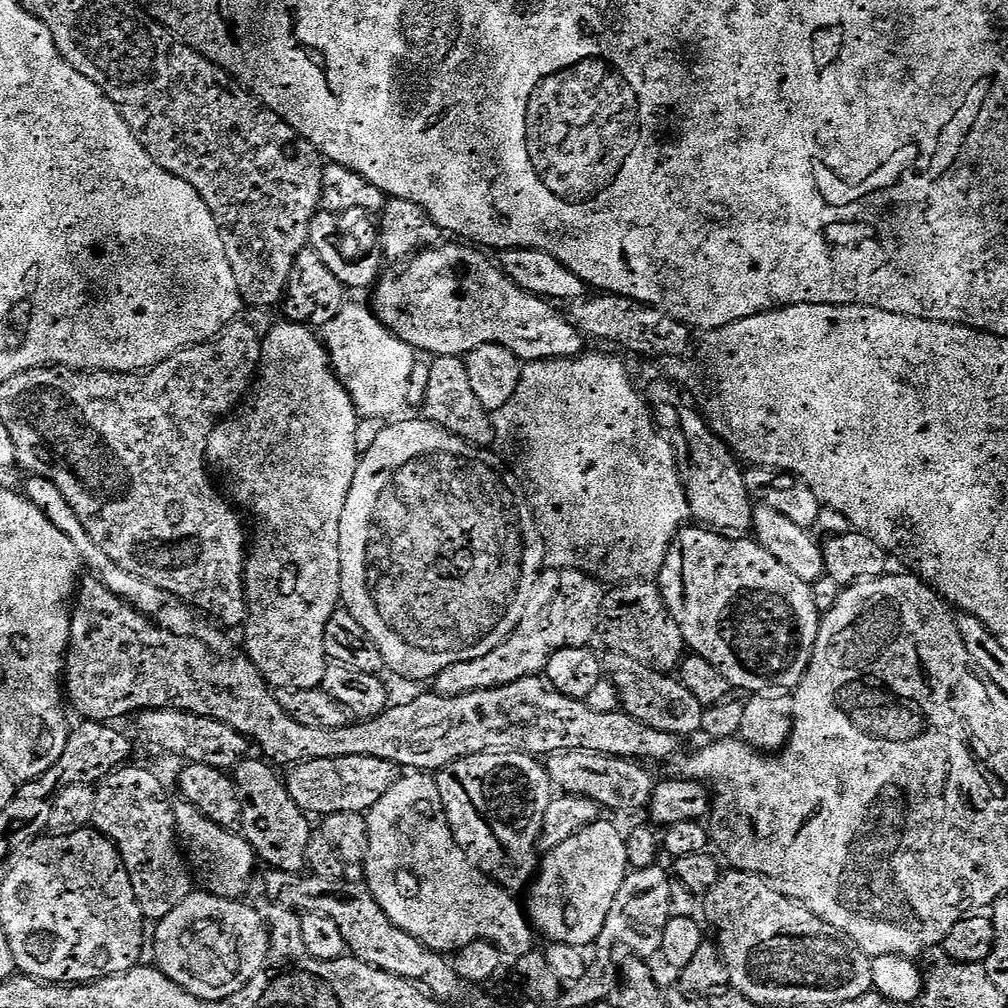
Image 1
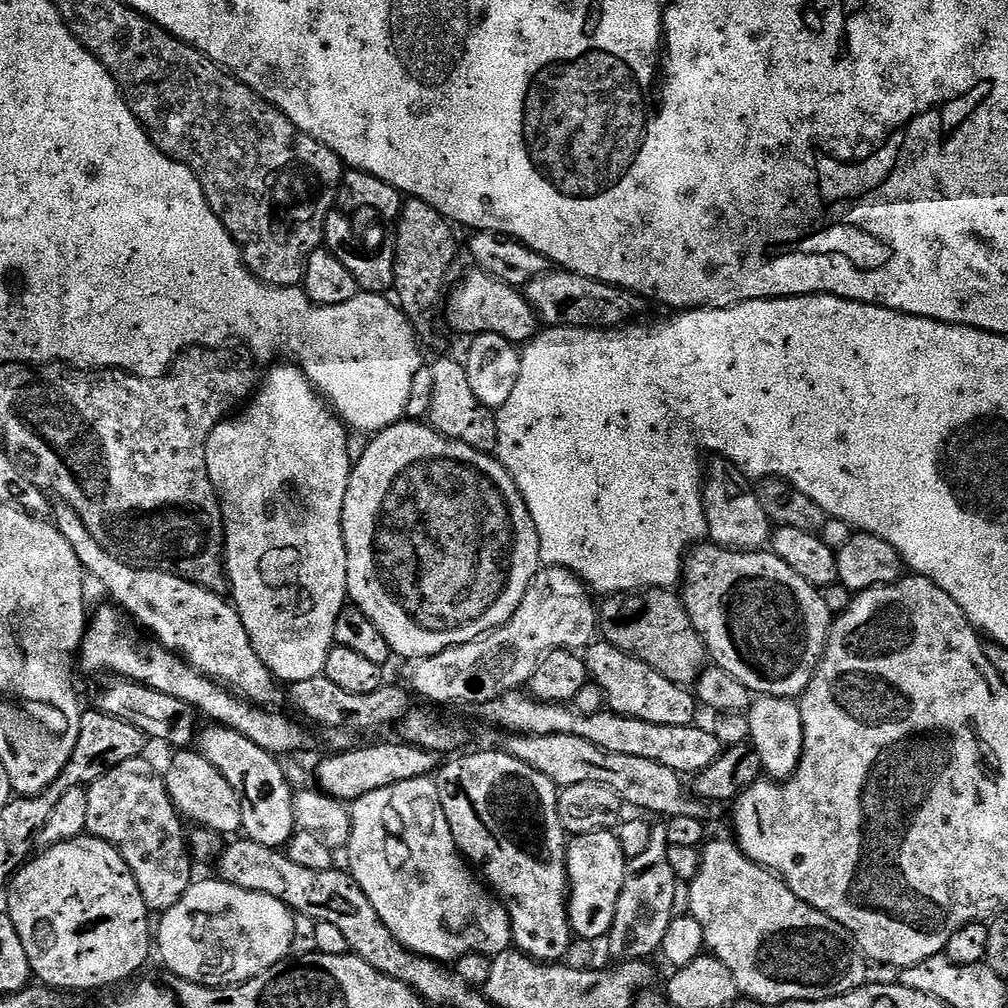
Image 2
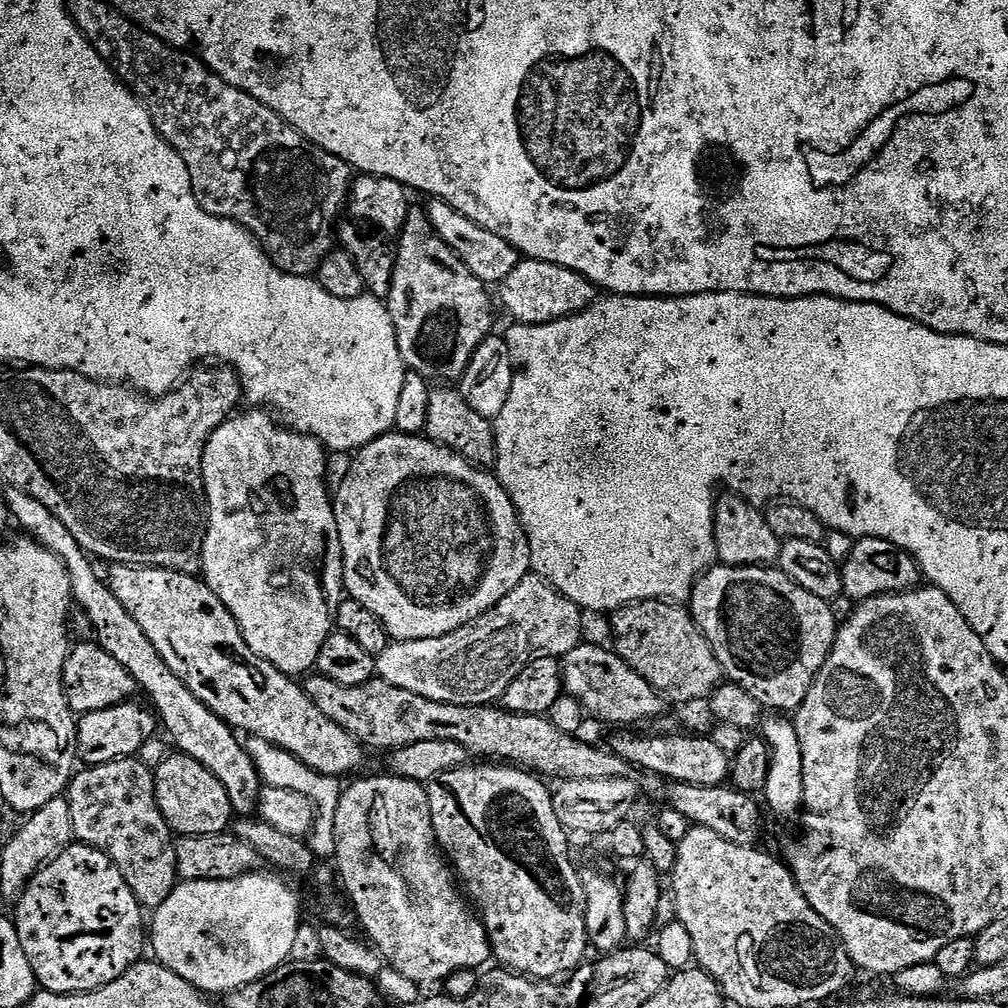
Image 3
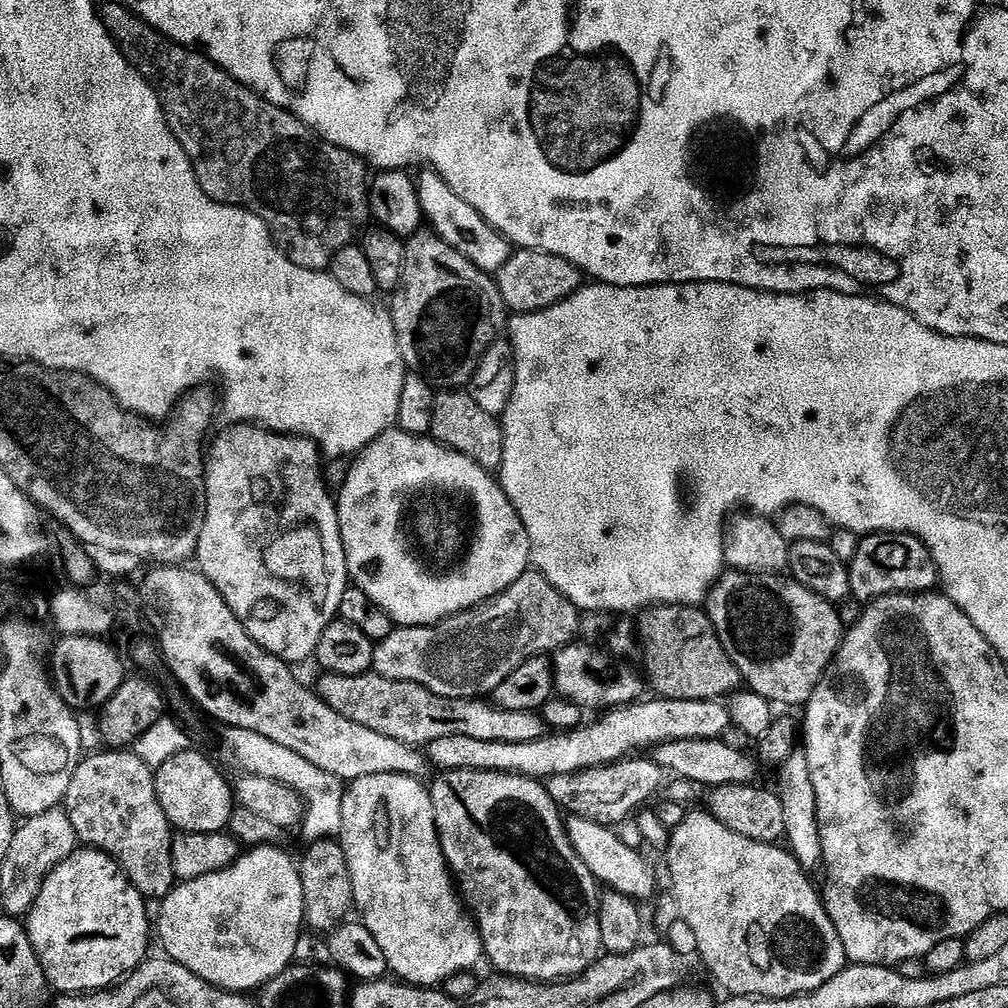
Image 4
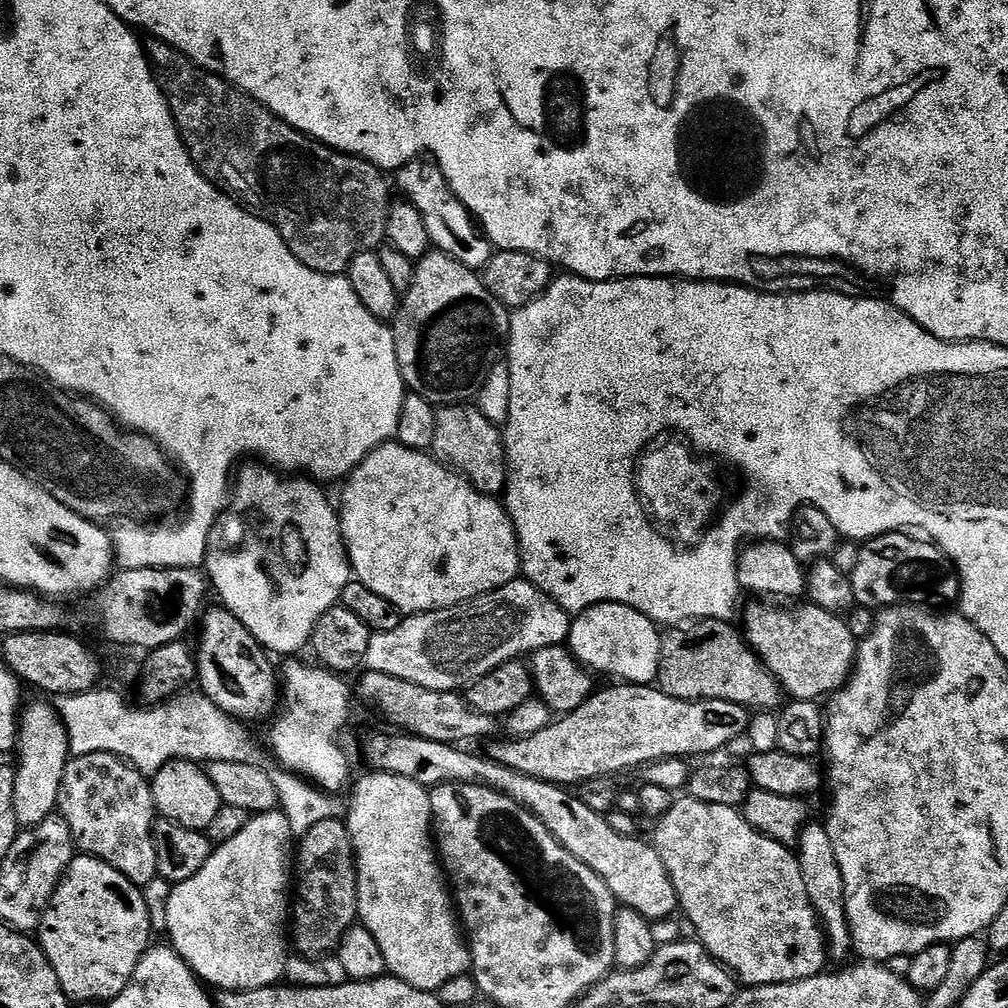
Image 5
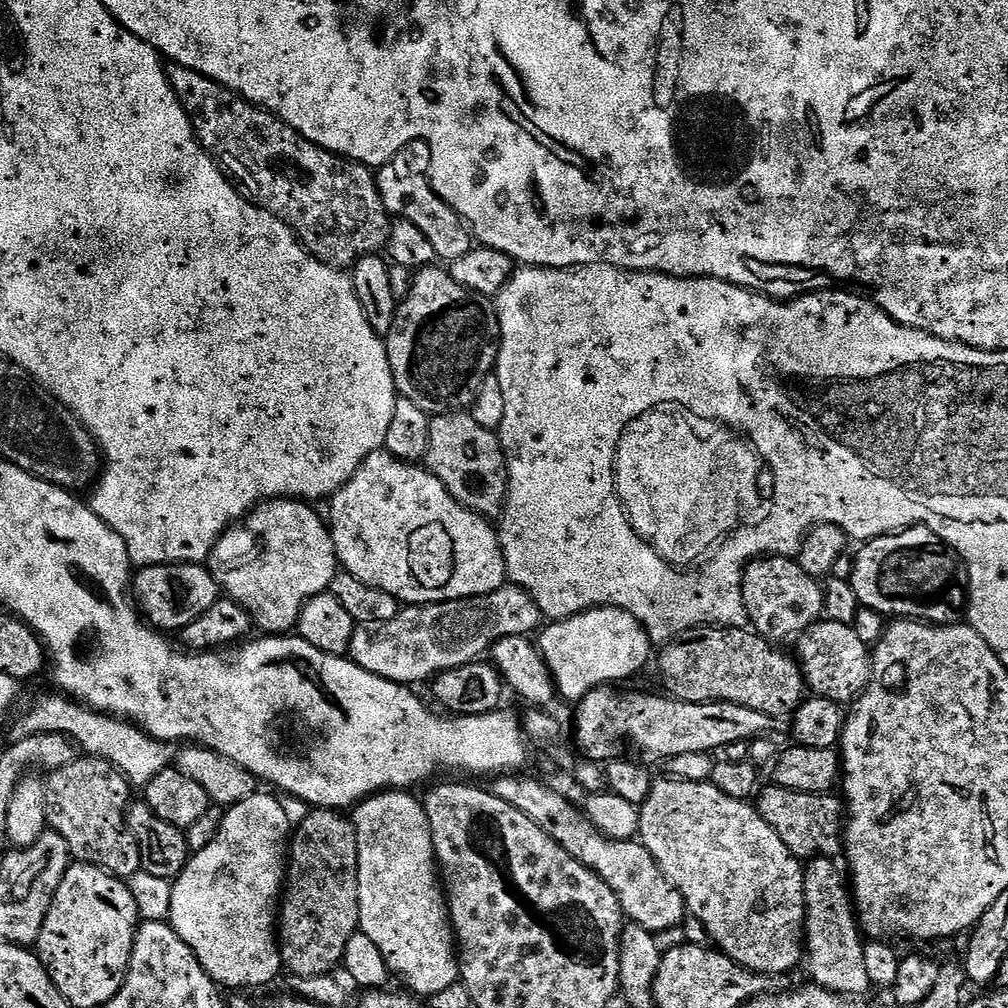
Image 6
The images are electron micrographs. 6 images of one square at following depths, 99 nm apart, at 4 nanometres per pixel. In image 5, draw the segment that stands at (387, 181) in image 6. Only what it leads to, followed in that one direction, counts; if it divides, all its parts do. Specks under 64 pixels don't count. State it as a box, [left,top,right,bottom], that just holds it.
[395,158,494,270]

